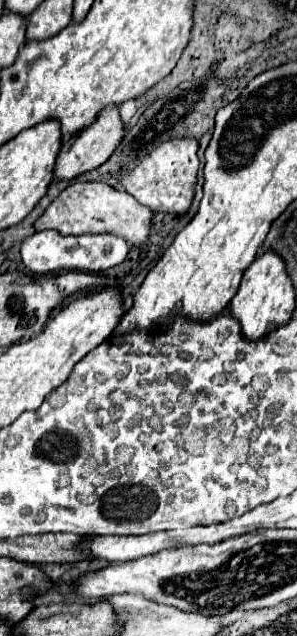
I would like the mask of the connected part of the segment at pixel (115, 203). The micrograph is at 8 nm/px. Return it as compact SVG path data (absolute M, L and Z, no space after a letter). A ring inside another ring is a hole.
M76 181L70 183L34 221L36 231L54 229L60 235L84 235L84 233L114 233L124 237L130 243L142 245L148 239L152 225L152 211L138 201L132 199L132 195L118 191L106 183L100 181Z

